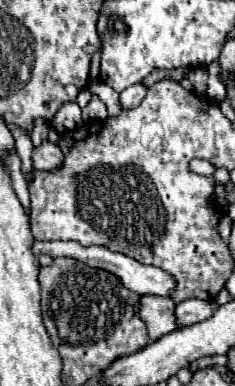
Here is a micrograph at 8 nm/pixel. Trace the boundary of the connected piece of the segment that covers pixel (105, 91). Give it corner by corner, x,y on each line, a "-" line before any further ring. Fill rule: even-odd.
93,82
91,86
89,86
89,90
93,92
93,94
97,94
103,102
105,102
105,106
107,106
107,112
109,112
109,116
117,116
119,112
121,112
121,104
119,104
119,94
111,88
111,86
107,86
105,82

